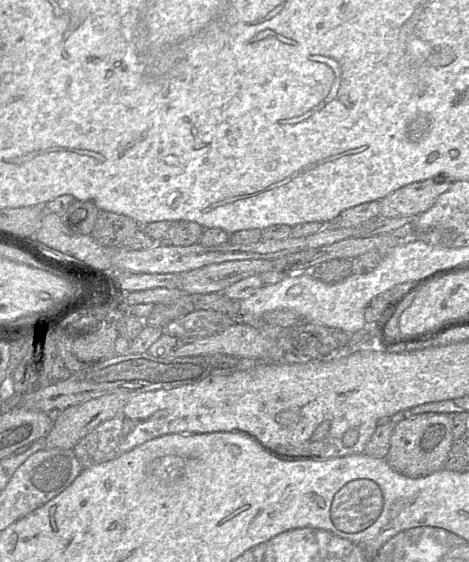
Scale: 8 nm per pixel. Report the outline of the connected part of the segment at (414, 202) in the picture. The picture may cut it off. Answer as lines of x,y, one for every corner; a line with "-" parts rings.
431,178
403,186
380,200
380,215
418,216
430,209
453,182
446,178

